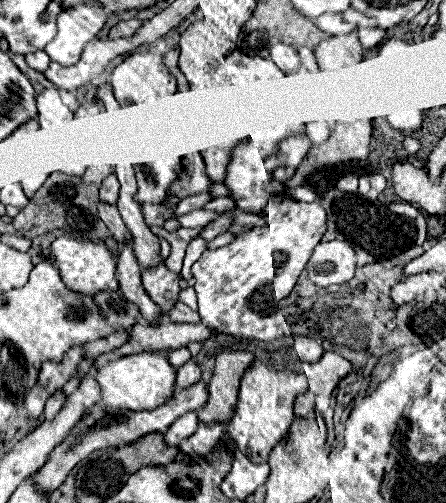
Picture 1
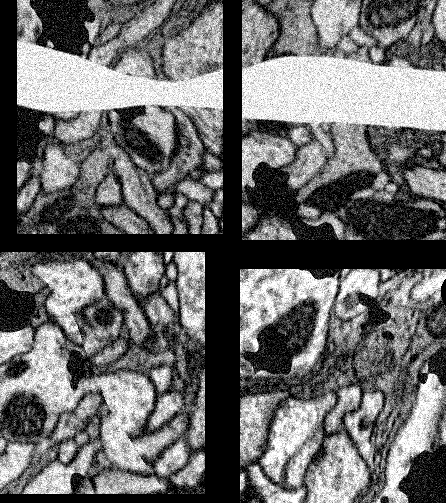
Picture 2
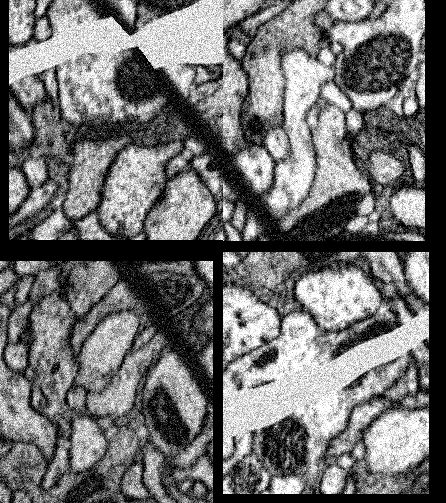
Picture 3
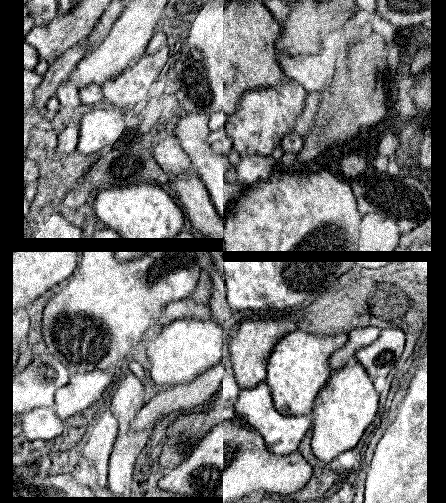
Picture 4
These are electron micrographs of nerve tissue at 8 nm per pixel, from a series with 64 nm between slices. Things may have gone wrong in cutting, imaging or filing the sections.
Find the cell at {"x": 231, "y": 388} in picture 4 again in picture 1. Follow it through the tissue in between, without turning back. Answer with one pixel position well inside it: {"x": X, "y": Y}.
{"x": 184, "y": 427}

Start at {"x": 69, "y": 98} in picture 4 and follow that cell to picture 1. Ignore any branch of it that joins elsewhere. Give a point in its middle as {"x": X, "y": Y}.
{"x": 26, "y": 8}

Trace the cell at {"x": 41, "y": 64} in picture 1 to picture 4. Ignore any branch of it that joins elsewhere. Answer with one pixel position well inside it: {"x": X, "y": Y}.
{"x": 92, "y": 94}

